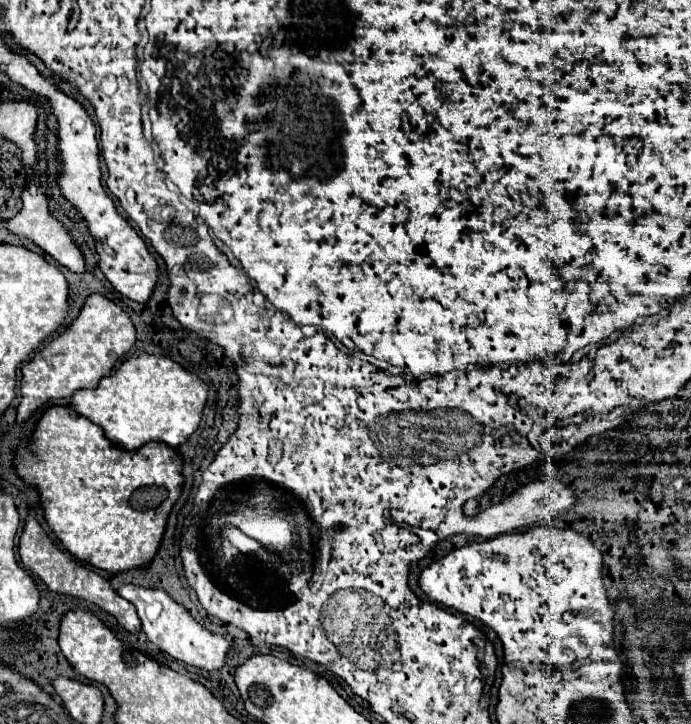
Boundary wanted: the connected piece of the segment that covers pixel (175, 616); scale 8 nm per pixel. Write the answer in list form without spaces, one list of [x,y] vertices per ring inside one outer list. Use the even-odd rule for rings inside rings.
[[[124,585],[118,589],[118,593],[128,599],[136,611],[138,611],[138,617],[142,619],[142,629],[146,633],[146,637],[162,651],[166,651],[168,655],[172,655],[174,659],[186,663],[186,665],[192,665],[192,667],[198,667],[198,669],[206,669],[206,671],[218,671],[224,667],[226,663],[226,657],[228,657],[228,651],[230,651],[230,645],[226,643],[224,637],[220,635],[214,635],[210,633],[208,629],[204,629],[198,621],[194,621],[188,611],[178,605],[166,591],[162,589],[144,589],[144,587],[136,587],[136,585]],[[148,603],[162,603],[162,613],[158,617],[158,621],[150,621],[146,617],[146,605]]]

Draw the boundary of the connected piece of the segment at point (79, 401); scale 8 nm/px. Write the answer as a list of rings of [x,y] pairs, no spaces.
[[[138,355],[124,361],[120,369],[116,369],[116,373],[104,377],[96,389],[74,391],[72,407],[76,413],[82,413],[86,419],[100,425],[104,429],[104,435],[120,449],[138,451],[142,445],[150,441],[162,441],[168,447],[176,449],[196,431],[206,403],[206,391],[208,387],[204,381],[190,375],[182,365],[174,363],[172,359],[162,355]]]

